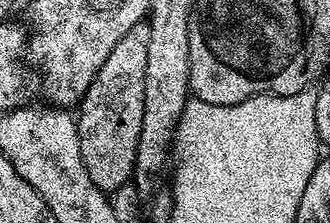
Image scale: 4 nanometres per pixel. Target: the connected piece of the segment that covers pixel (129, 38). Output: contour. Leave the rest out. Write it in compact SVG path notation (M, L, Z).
M142 20L117 42L117 47L109 51L109 59L101 63L101 71L89 83L89 91L80 99L77 106L75 126L77 127L77 139L81 139L81 159L85 163L85 171L89 171L89 179L101 192L108 195L114 194L114 189L119 189L123 184L132 180L135 171L135 156L137 155L137 143L143 130L143 116L145 115L145 67L149 56L149 27L147 21Z

